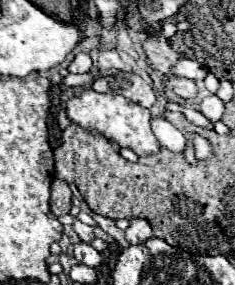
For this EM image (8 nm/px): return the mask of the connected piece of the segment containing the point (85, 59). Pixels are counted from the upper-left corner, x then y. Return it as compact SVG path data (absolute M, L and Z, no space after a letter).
M77 53L75 59L69 63L69 73L89 73L93 67L89 53Z

